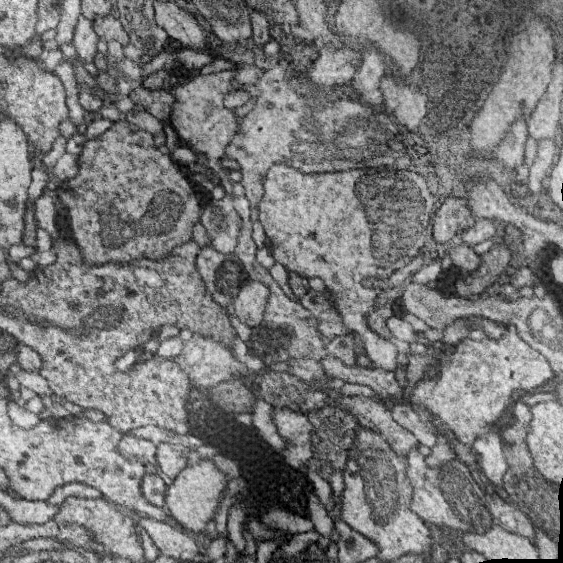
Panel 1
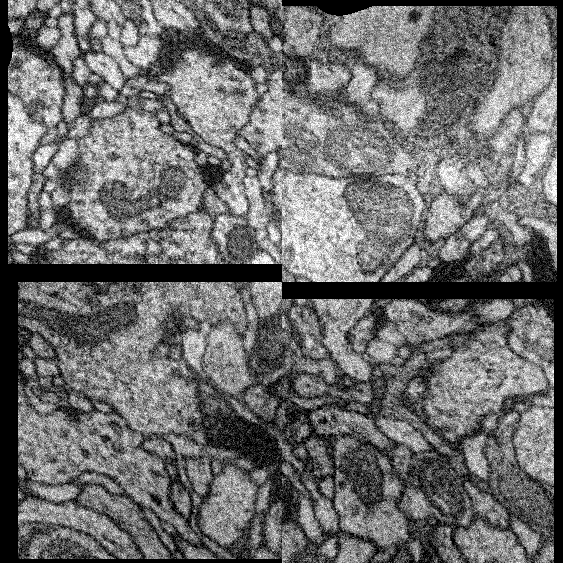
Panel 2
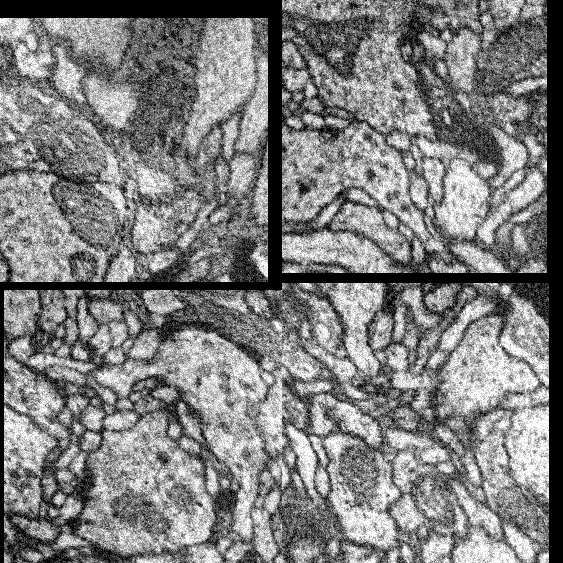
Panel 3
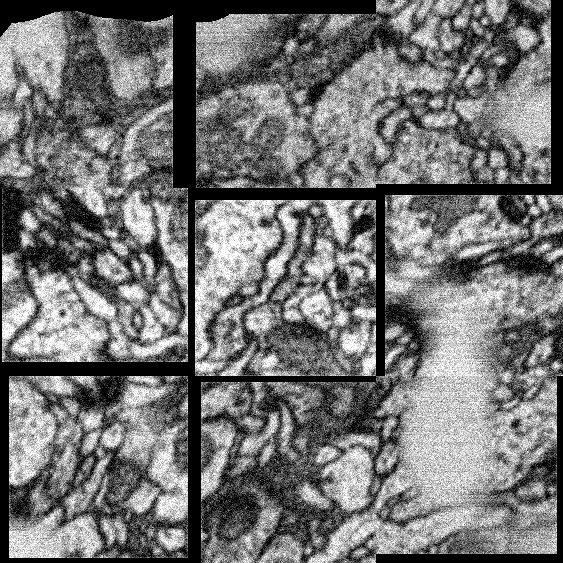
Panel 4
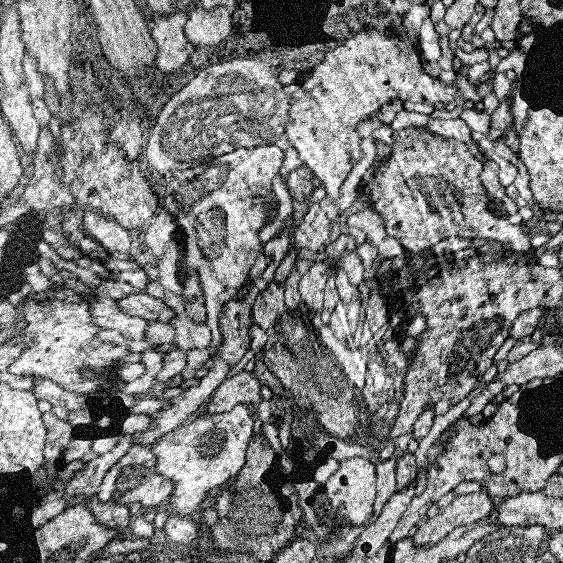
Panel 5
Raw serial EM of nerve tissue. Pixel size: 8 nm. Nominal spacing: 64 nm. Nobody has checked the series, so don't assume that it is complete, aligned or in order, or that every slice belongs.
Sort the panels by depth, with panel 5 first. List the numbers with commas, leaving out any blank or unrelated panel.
5, 4, 3, 2, 1

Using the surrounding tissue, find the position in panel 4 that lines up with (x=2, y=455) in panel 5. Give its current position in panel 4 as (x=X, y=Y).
(x=13, y=454)

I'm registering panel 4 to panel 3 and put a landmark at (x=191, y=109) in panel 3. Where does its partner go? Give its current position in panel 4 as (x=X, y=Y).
(x=63, y=84)

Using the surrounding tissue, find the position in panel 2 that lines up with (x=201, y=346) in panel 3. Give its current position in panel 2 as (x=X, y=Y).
(x=201, y=65)

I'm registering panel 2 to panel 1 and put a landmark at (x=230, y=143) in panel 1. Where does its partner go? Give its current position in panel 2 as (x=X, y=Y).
(x=236, y=127)

